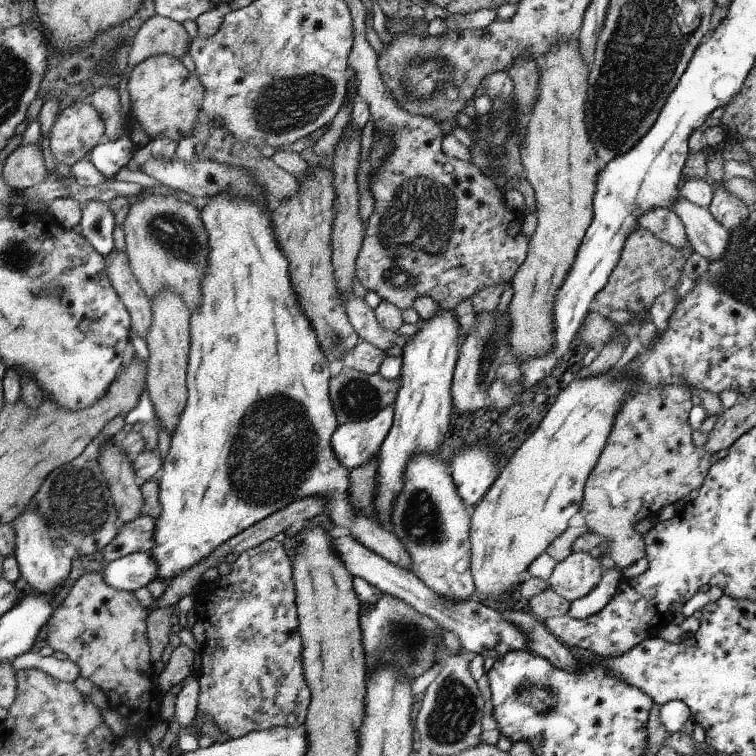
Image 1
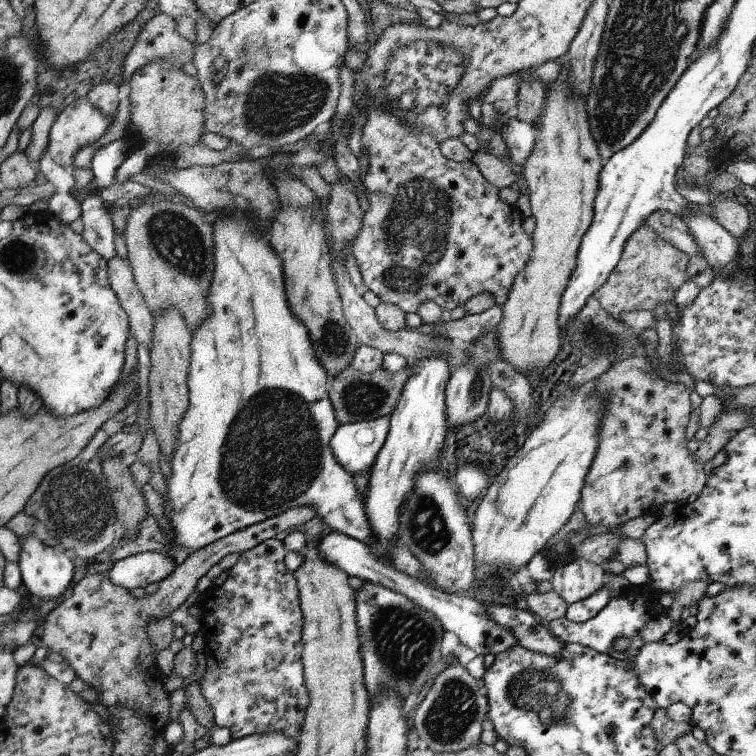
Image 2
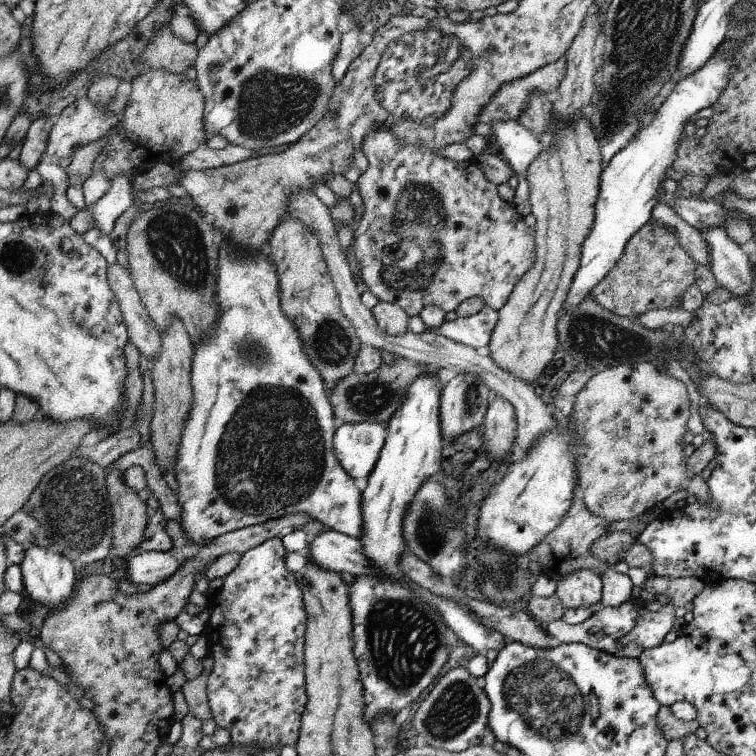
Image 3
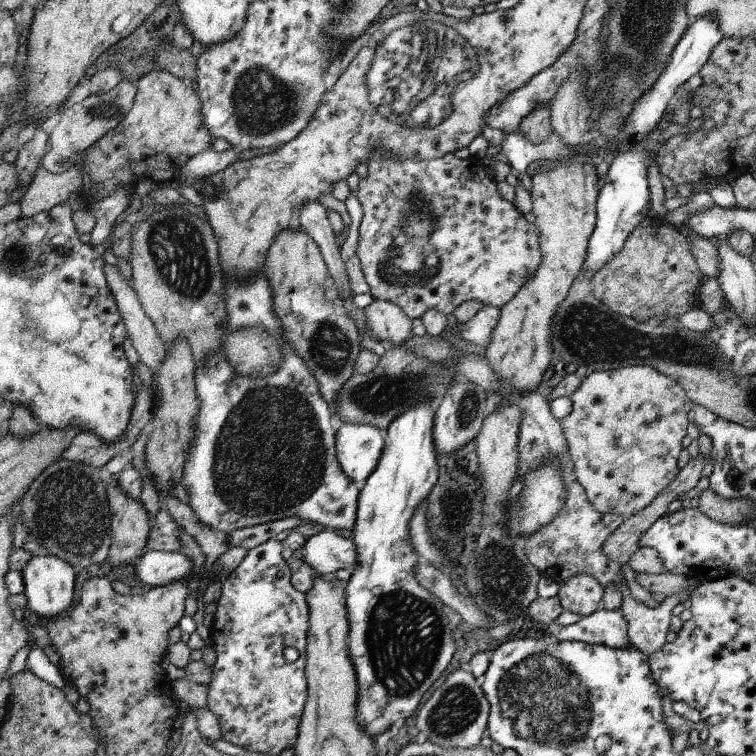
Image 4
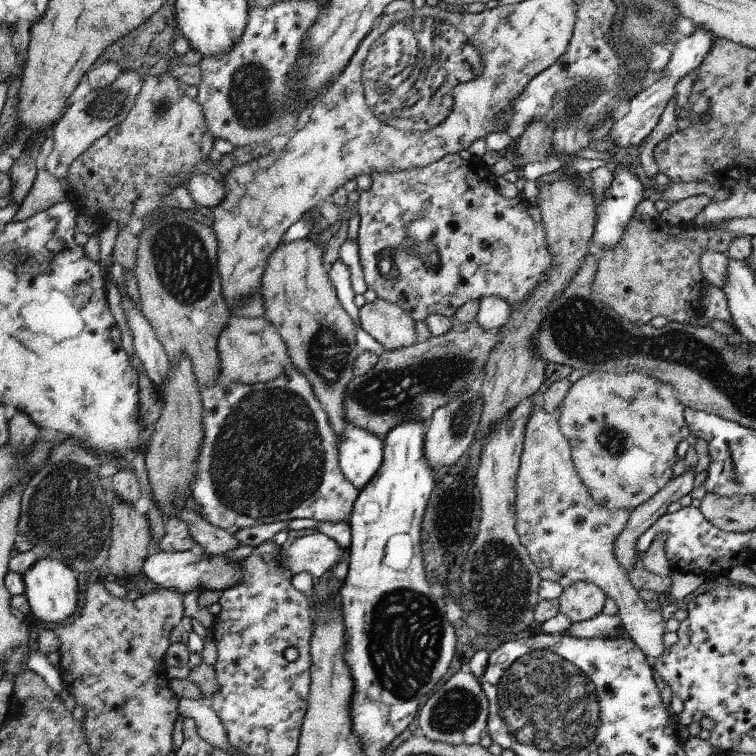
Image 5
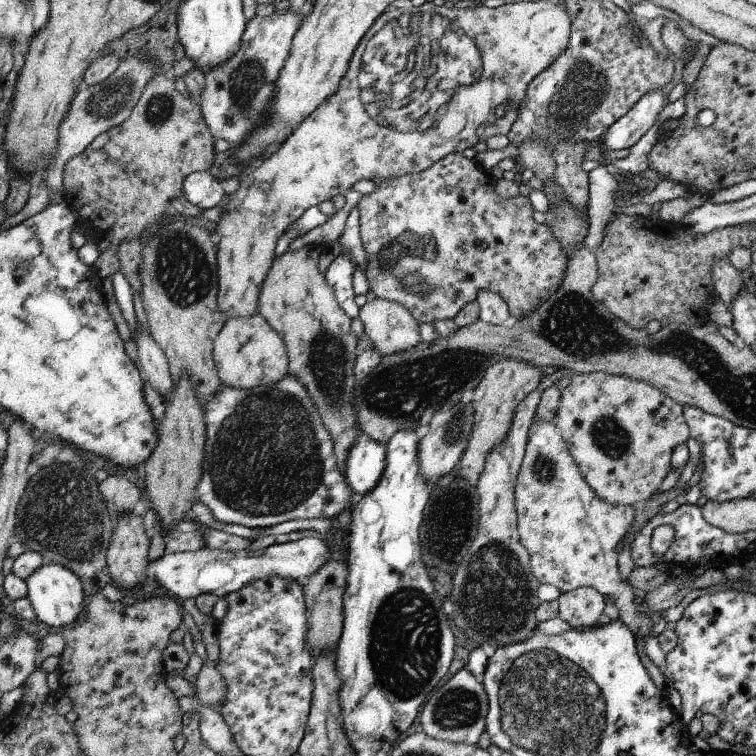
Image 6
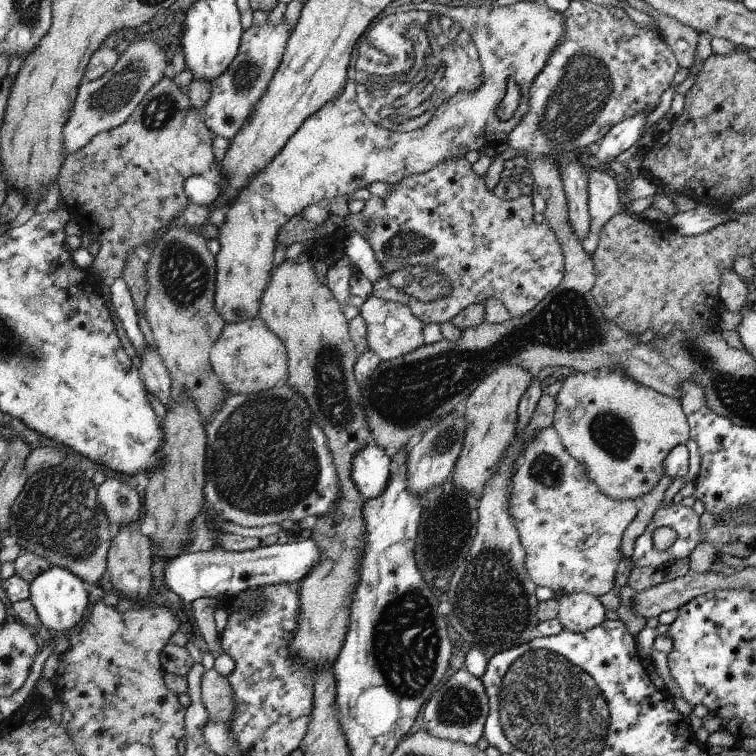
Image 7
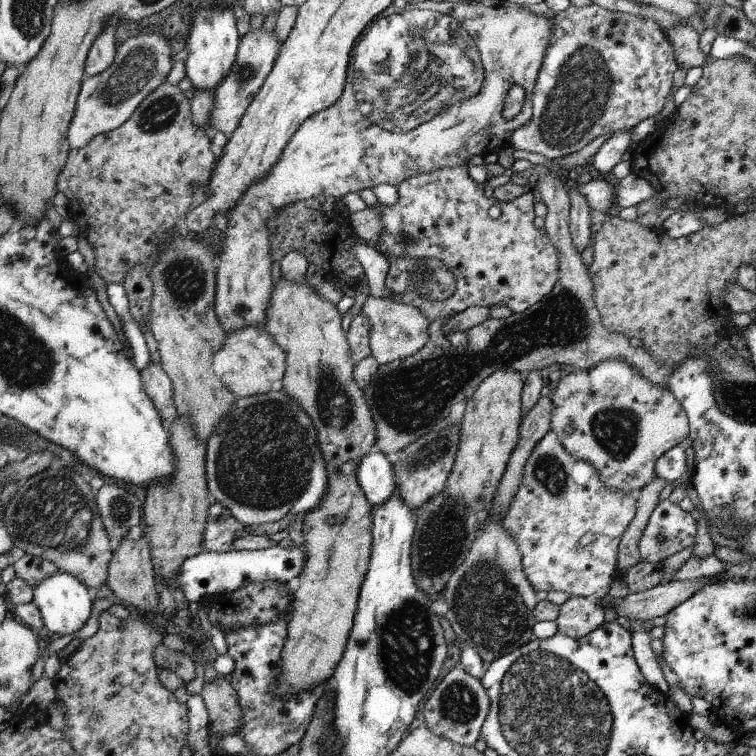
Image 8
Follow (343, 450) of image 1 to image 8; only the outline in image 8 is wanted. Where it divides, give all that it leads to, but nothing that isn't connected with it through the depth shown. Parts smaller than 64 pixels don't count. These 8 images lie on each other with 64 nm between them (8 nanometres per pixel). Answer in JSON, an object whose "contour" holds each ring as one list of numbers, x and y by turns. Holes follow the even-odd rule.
{"contour":[[376,448,360,460,356,478,373,507,382,506,392,494,397,494,391,457,387,457]]}

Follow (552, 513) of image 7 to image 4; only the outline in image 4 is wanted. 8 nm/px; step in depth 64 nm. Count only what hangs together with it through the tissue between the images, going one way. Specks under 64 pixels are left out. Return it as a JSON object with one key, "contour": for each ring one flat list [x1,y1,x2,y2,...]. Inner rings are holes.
{"contour":[[537,391,525,392,524,394,522,392,506,392,504,398,510,402,510,405,518,406,520,412,522,412,518,441,519,476,524,476,524,474,528,474,532,470,538,470,540,466,550,462,550,464,556,464,556,468,560,470,562,482,566,486,566,500,564,500,564,506,560,508,560,512,556,514,556,518,550,520,550,524,540,528,536,534,521,538,523,549,530,564,533,564,546,578,557,580,558,584,564,584,570,578,576,578,580,574,588,574,588,576,596,578,602,588,606,588,612,582,618,584,620,580,624,580,622,586,620,586,620,590,622,590,620,610,622,610,624,620,628,622,628,640,646,656,658,652,667,643,666,636,668,636,668,630,670,630,672,608,684,601,683,594,680,594,680,596,678,594,666,596,664,601,655,608,650,608,643,602,638,602,633,598,622,573,622,568,620,568,621,566,617,562,611,561,602,552,602,546,608,540,608,536,612,536,625,519,620,514,602,514,588,502,582,484,576,479,563,428,560,421,552,417,549,401]]}

